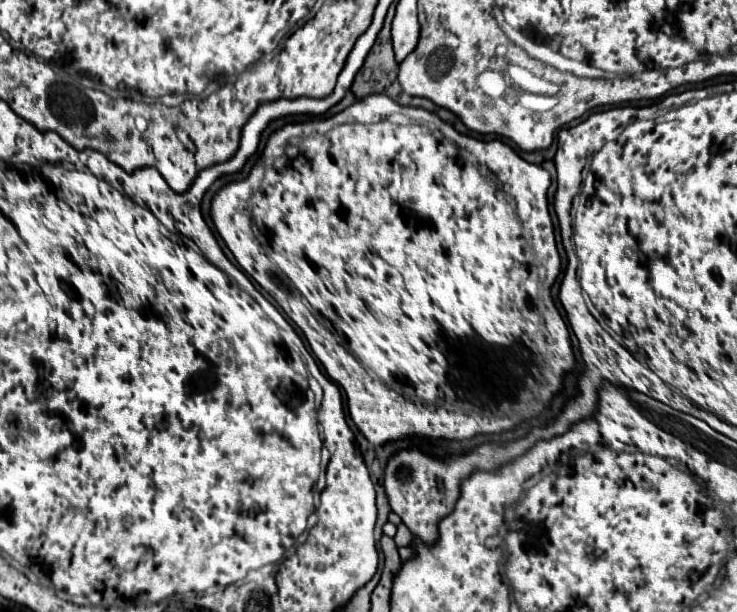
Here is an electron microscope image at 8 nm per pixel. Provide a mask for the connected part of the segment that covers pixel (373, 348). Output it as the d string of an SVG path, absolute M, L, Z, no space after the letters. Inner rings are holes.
M375 95L375 97L367 97L367 101L357 101L357 103L353 103L353 105L351 105L351 107L347 107L347 109L345 109L345 111L341 111L341 113L337 113L337 115L333 115L333 117L331 117L331 119L327 119L327 118L320 118L320 119L315 119L315 121L311 121L311 120L306 120L306 121L303 121L303 122L294 122L294 123L289 123L289 124L286 124L286 125L285 125L285 126L284 126L284 127L282 127L282 128L281 128L281 129L279 129L279 130L277 130L277 131L276 131L276 132L277 132L277 133L273 133L273 134L272 134L272 135L271 135L271 136L270 136L270 138L269 138L269 141L268 141L268 143L267 143L267 144L287 144L287 145L289 145L289 144L288 144L288 142L289 142L289 141L290 141L290 139L292 139L292 141L293 141L293 142L296 142L296 141L297 141L297 140L301 140L301 139L303 139L303 136L304 136L304 138L305 138L305 139L303 139L303 141L301 141L301 145L299 145L299 155L297 155L297 157L295 157L295 159L289 159L289 157L281 157L281 159L277 159L277 161L275 161L275 165L273 165L273 159L275 159L275 155L271 155L271 151L269 151L269 149L267 149L267 155L265 155L265 157L263 157L263 159L261 159L261 163L259 163L259 165L255 165L255 171L253 171L253 173L251 173L251 177L249 177L249 179L245 179L245 181L235 181L235 183L229 183L229 185L227 185L227 187L223 187L223 189L221 189L221 191L219 191L219 193L217 193L217 195L215 195L215 197L213 197L213 201L211 201L211 217L213 217L213 223L215 223L215 229L217 229L217 231L219 231L219 235L221 235L221 237L223 237L223 241L225 241L225 245L227 245L227 247L229 247L229 249L231 249L231 253L233 253L233 257L235 257L235 261L237 261L237 263L239 263L239 267L241 267L241 269L243 269L243 271L245 271L245 273L247 273L247 275L249 275L249 277L251 277L251 279L253 279L253 281L257 281L257 285L261 285L261 289L263 289L263 291L267 291L267 293L269 293L269 295L271 295L271 297L273 297L273 299L275 299L275 301L277 301L277 305L279 305L279 307L281 307L281 309L283 309L283 311L285 311L285 313L287 313L287 317L289 317L289 319L291 319L291 321L295 321L295 323L297 323L297 327L299 327L299 329L301 329L301 331L303 331L303 335L305 335L305 339L307 339L307 343L309 343L309 347L311 347L311 351L313 351L313 353L315 353L315 357L317 357L317 359L319 359L319 361L321 361L321 363L323 363L323 367L325 367L325 371L327 371L327 375L329 375L329 377L331 377L331 379L333 379L333 381L335 381L335 383L337 383L337 385L341 385L341 387L343 387L343 391L345 391L345 395L347 395L347 407L349 407L349 415L351 415L351 419L353 419L353 421L355 421L355 425L357 425L357 427L359 427L359 431L361 431L361 433L363 433L363 435L365 435L365 437L367 437L367 439L369 439L369 443L373 443L373 445L383 445L383 443L387 443L387 441L392 441L392 440L399 440L399 439L408 439L408 438L411 438L411 437L413 437L413 436L422 436L422 437L426 437L426 438L428 438L428 439L431 439L431 440L439 440L439 439L441 439L441 437L443 437L443 439L447 439L447 440L457 440L457 441L461 441L461 440L462 440L462 441L463 441L463 440L469 440L469 439L471 439L471 438L474 438L474 437L476 437L476 436L477 436L477 435L491 435L491 434L501 434L501 433L502 433L502 432L503 432L503 430L507 430L507 431L508 431L508 430L511 430L511 429L515 429L515 428L516 428L516 427L517 427L517 426L518 426L518 424L521 424L521 423L523 423L523 422L524 422L524 421L526 421L526 420L531 420L531 419L533 419L533 418L537 418L537 417L538 417L538 416L539 416L539 415L540 415L540 414L541 414L541 413L542 413L542 412L544 412L544 411L545 411L545 408L546 408L546 407L547 407L547 405L548 405L548 404L549 404L549 403L550 403L550 401L551 401L551 399L552 399L552 397L553 397L553 396L551 396L551 395L555 395L555 394L556 394L556 393L557 393L557 392L558 392L558 391L559 391L559 390L560 390L560 389L561 389L561 387L562 387L562 377L563 377L563 374L564 374L564 373L565 373L565 371L569 371L569 369L573 369L573 365L575 365L575 359L573 359L573 351L571 351L571 343L569 343L569 331L567 331L567 325L565 325L565 321L563 321L563 317L561 317L561 315L559 315L559 311L557 311L557 307L555 307L555 305L553 305L553 299L551 299L551 293L549 293L549 289L551 289L551 285L553 285L553 281L555 281L555 277L557 277L557 273L559 273L559 265L561 265L561 261L559 261L559 253L557 253L557 245L555 245L555 235L553 235L553 223L551 223L551 217L549 217L549 209L547 209L547 189L549 189L549 185L551 185L551 177L549 177L549 173L547 173L547 171L545 171L545 169L543 169L543 167L539 167L539 165L531 165L531 163L527 163L527 161L523 161L523 159L521 159L521 157L519 157L519 155L517 155L517 153L515 153L515 151L513 151L513 149L511 149L511 147L509 147L509 145L505 145L505 143L501 143L501 141L499 141L499 140L494 140L494 141L489 141L489 142L483 142L483 141L479 141L479 140L477 140L477 139L471 139L471 137L469 137L469 136L466 136L466 135L463 135L463 134L461 134L461 133L459 133L459 132L458 132L458 131L457 131L457 130L456 130L456 129L453 129L453 125L451 125L451 124L450 124L450 123L447 123L447 122L445 122L445 121L443 121L443 120L441 120L441 119L440 119L440 118L439 118L439 117L438 117L438 116L437 116L437 115L436 115L436 114L435 114L435 113L432 113L432 112L429 112L429 111L427 111L427 110L425 110L425 109L422 109L422 108L415 108L415 107L405 107L405 106L401 106L401 105L397 105L397 103L396 103L396 102L395 102L395 101L391 101L391 99L389 99L389 97L379 97L379 95ZM473 163L475 163L475 165L477 165L477 167L479 167L479 165L485 165L485 167L487 167L487 169L489 169L489 173L493 173L493 175L491 175L491 177L497 177L497 181L499 181L499 183L501 183L501 185L497 185L497 183L491 183L491 181L489 181L489 177L481 177L481 171L479 171L479 169L477 169L477 167L475 167L475 165L473 165ZM534 249L535 249L535 253L537 253L537 257L539 257L539 261L541 261L541 263L543 263L543 265L545 265L545 269L547 269L547 273L545 273L545 275L547 275L547 281L545 281L545 279L543 279L543 283L541 283L541 286L540 286L540 285L539 285L539 287L537 287L537 297L533 297L533 299L531 299L531 301L529 301L529 295L527 295L527 291L528 291L528 289L529 289L529 287L533 287L533 277L519 277L519 281L517 281L517 283L515 283L515 281L509 281L509 279L503 279L503 263L509 263L509 259L507 259L507 261L503 261L503 255L509 255L509 257L511 257L511 263L513 263L513 261L517 261L517 263L527 263L527 258L534 258ZM513 301L515 301L515 303L517 303L517 323L509 323L509 321L507 321L507 317L509 317L509 315L515 315L515 313L511 313L511 309L503 309L503 313L501 313L501 307L509 307L509 303L513 303ZM441 395L443 395L443 405L439 405L439 401L437 401L437 397L441 397ZM457 401L463 401L463 409L455 409L455 405L457 405Z

